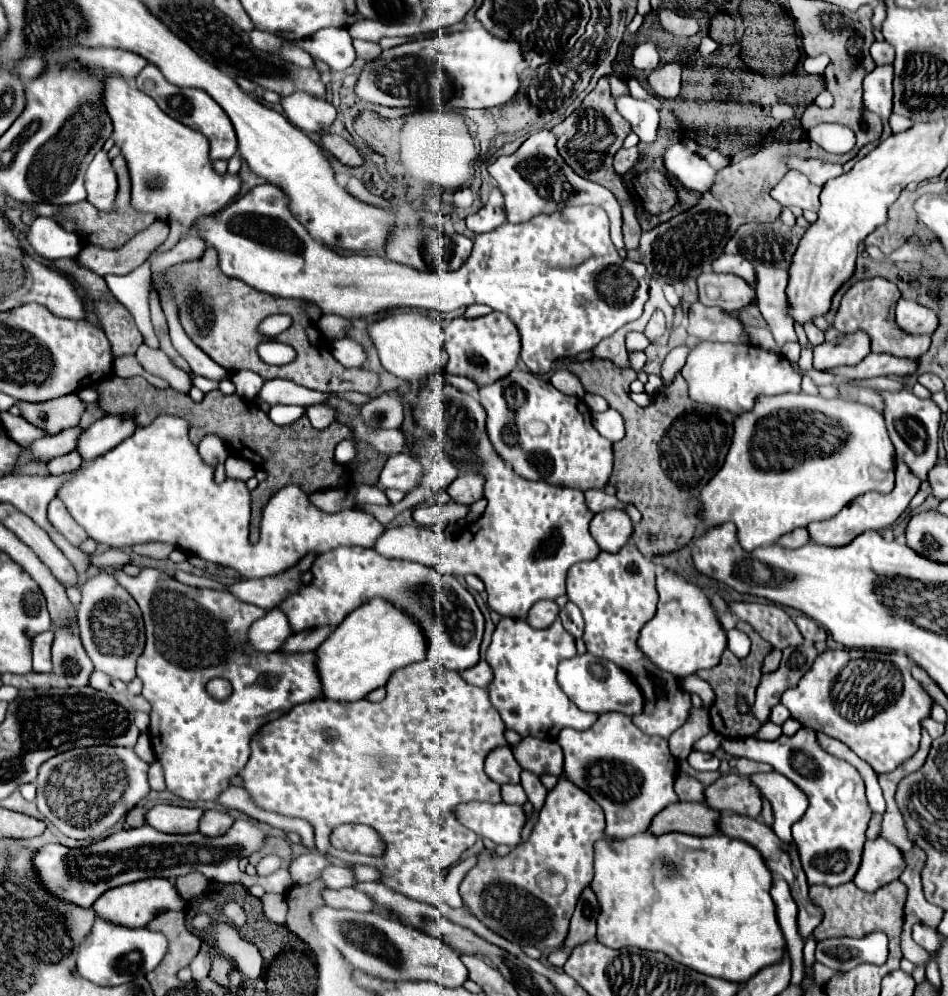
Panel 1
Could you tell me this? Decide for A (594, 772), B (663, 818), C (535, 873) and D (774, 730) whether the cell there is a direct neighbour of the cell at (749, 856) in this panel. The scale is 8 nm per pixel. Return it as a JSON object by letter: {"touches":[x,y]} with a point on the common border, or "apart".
{"A":{"touches":[629,836]},"B":{"touches":[680,832]},"C":{"touches":[593,858]},"D":"apart"}

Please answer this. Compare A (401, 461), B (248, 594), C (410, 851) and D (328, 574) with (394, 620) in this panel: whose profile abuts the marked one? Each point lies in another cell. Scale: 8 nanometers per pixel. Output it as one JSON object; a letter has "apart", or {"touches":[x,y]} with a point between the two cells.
{"A":"apart","B":"apart","C":{"touches":[342,701]},"D":{"touches":[395,609]}}

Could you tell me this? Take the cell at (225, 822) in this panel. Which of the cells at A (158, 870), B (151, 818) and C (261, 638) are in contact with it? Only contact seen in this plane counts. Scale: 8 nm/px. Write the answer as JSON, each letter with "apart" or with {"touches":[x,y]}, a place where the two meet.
{"A":{"touches":[218,835]},"B":{"touches":[198,821]},"C":"apart"}

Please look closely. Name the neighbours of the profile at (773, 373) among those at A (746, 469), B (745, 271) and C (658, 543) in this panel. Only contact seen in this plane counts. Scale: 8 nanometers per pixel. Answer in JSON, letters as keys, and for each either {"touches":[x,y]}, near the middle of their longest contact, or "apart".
{"A":{"touches":[766,395]},"B":"apart","C":{"touches":[699,402]}}

